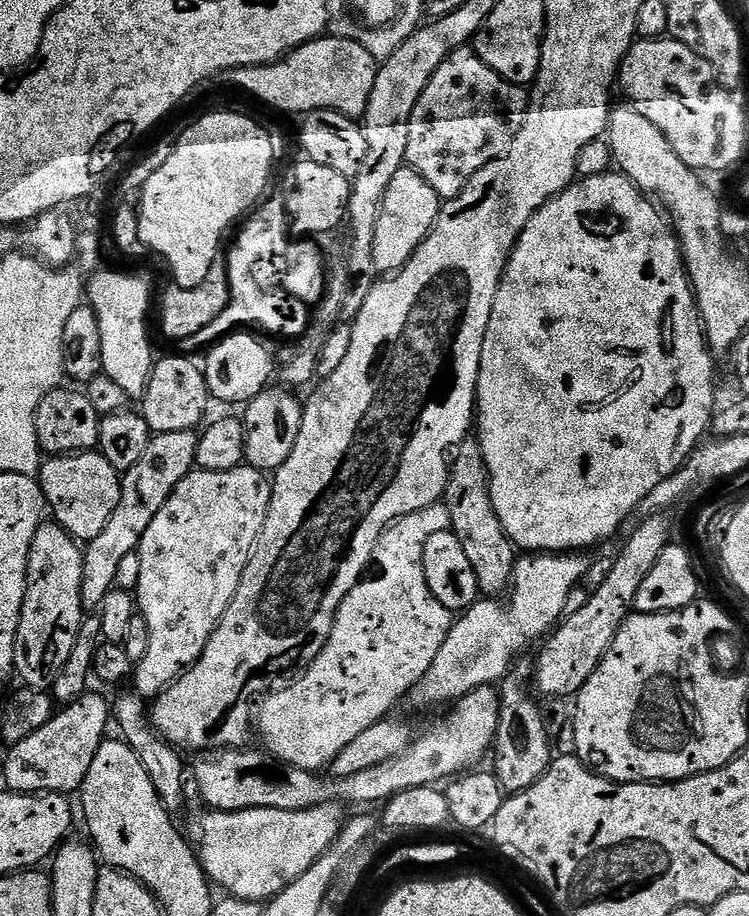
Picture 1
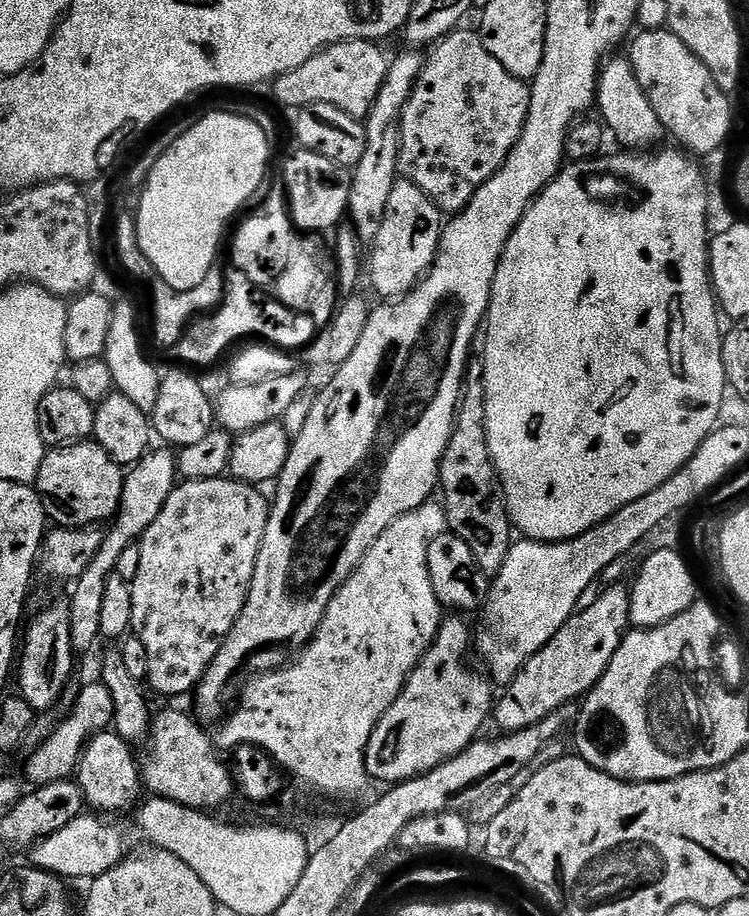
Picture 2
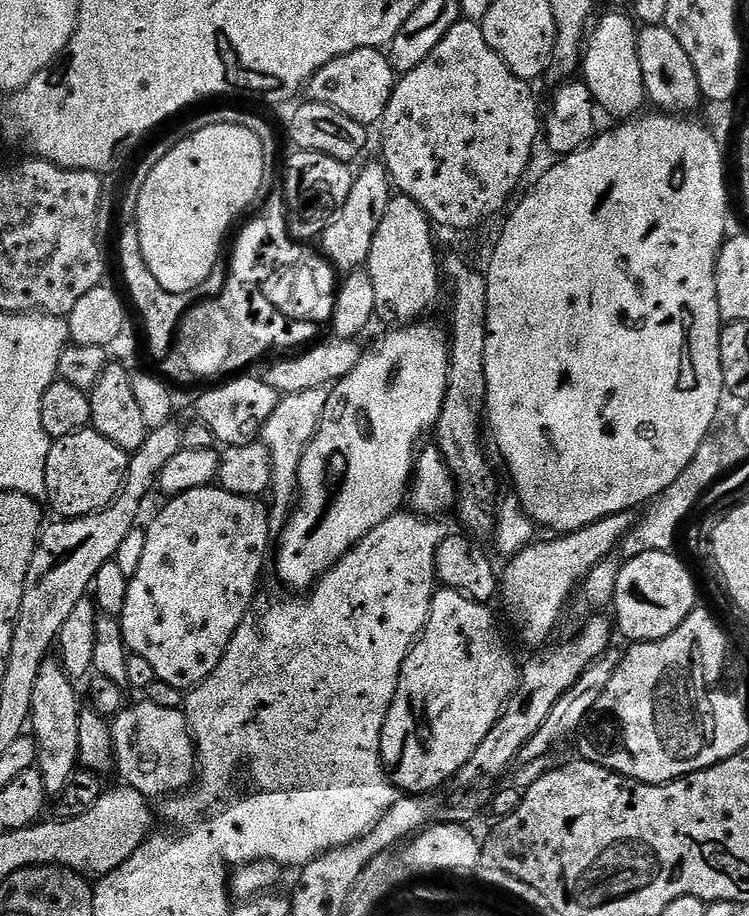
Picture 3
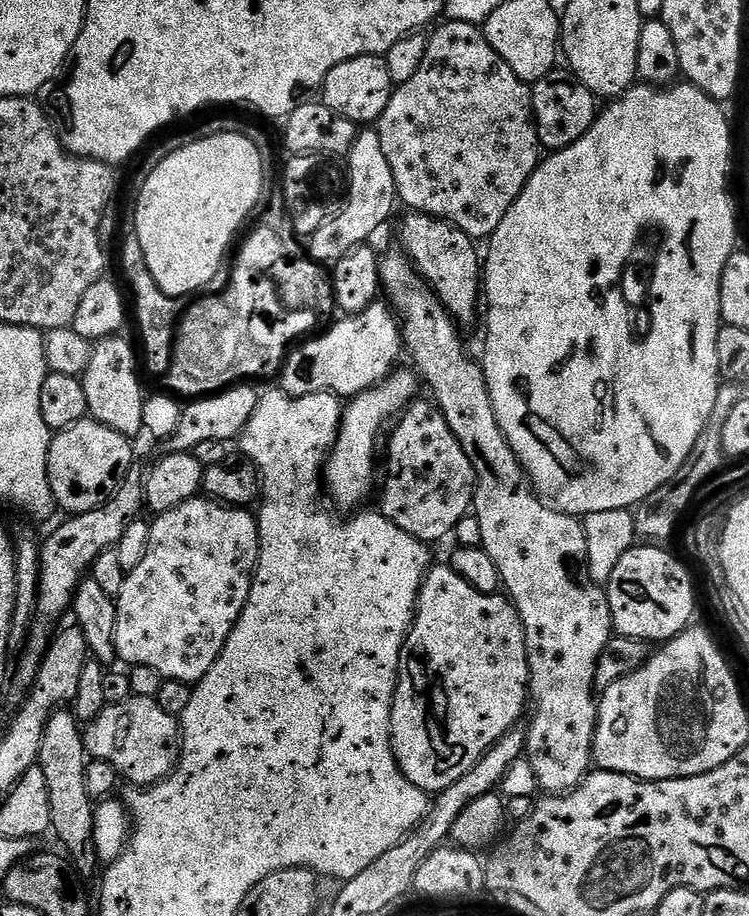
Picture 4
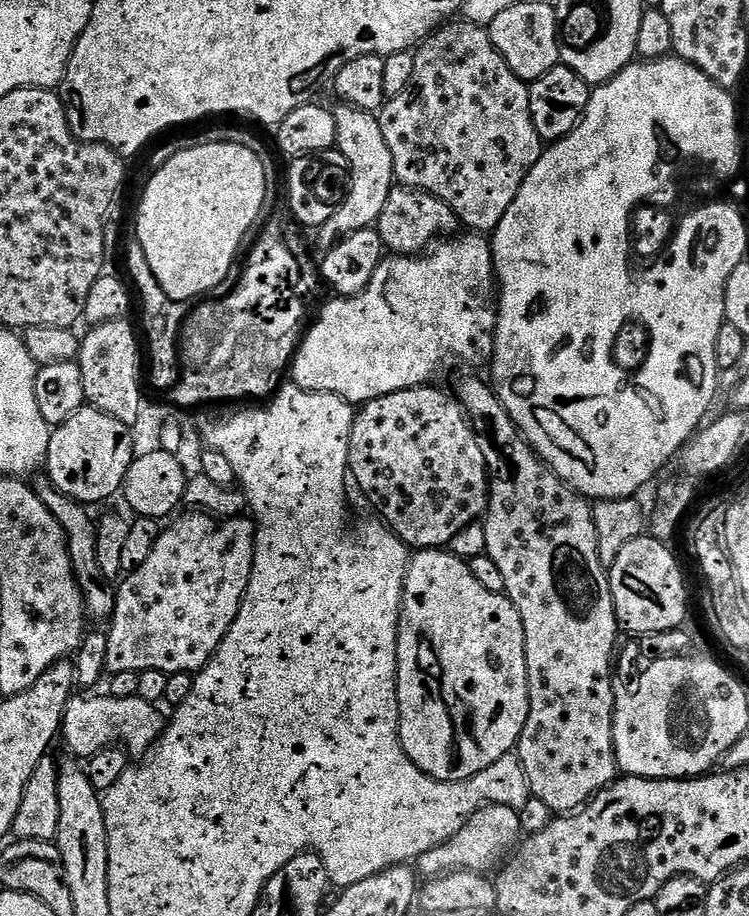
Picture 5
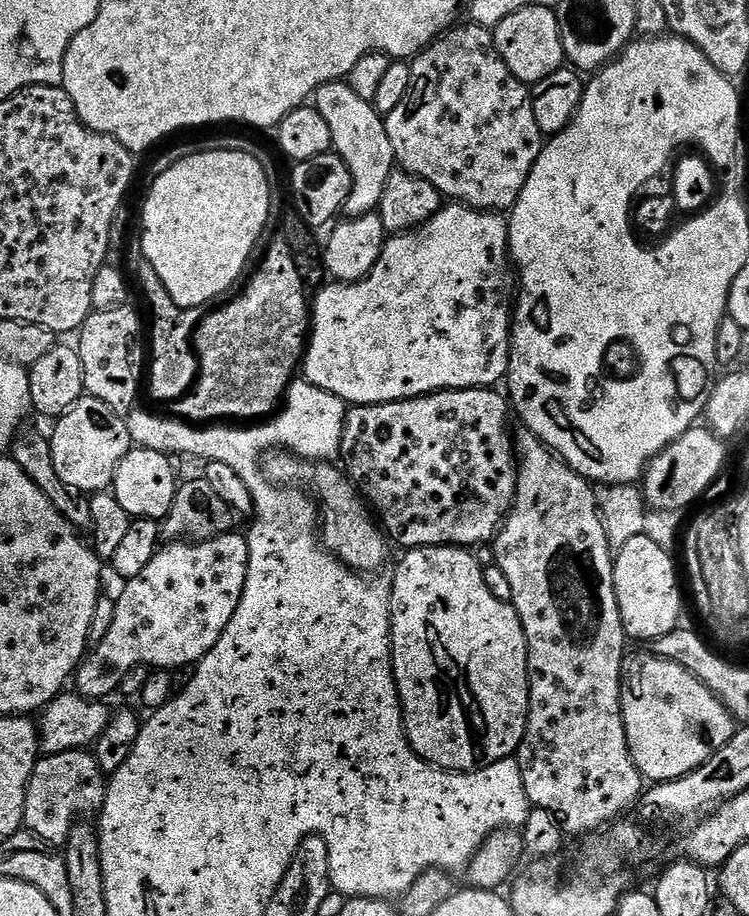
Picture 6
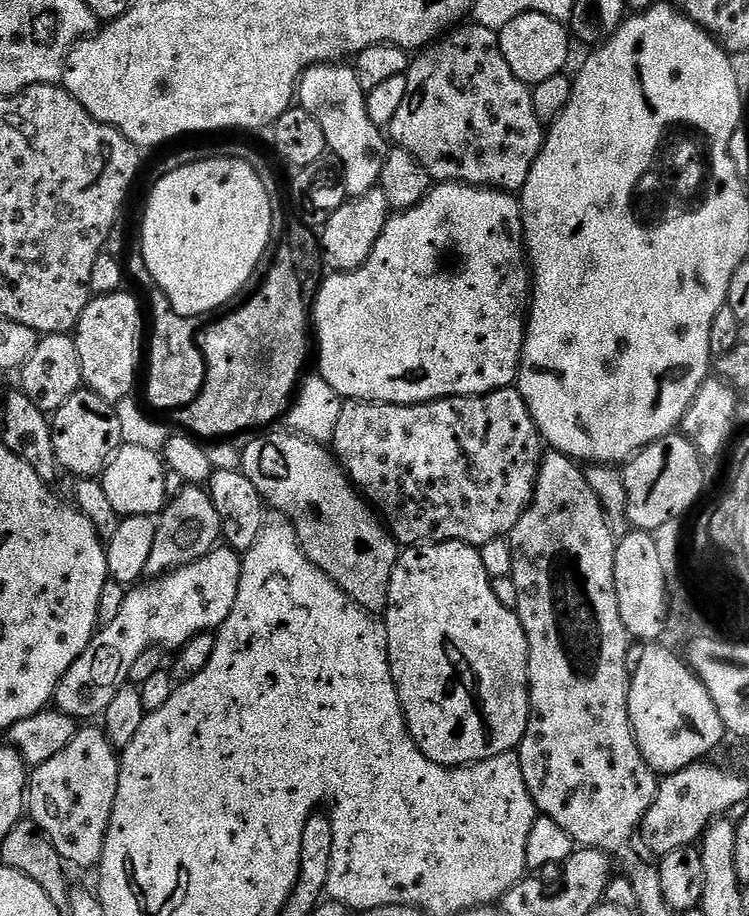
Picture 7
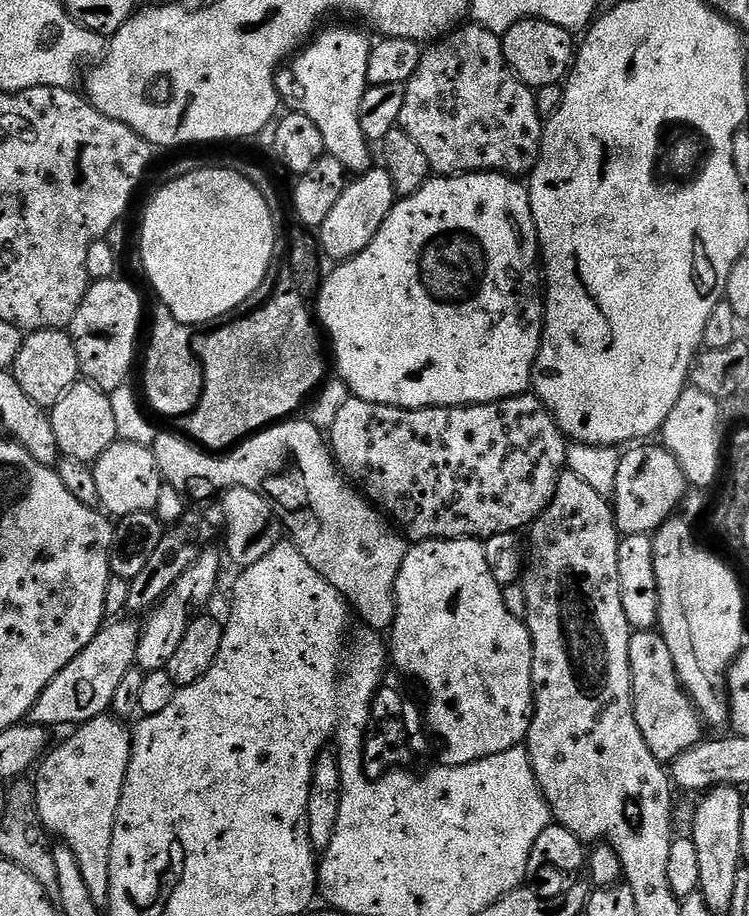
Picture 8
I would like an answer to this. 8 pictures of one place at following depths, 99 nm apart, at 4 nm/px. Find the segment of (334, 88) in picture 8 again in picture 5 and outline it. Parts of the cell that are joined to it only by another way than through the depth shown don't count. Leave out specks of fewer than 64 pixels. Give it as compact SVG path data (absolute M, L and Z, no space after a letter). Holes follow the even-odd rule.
M340 102L332 108L336 123L336 143L350 173L348 196L342 206L318 229L321 249L333 248L344 237L363 228L371 228L386 207L386 198L390 198L394 187L394 162L390 158L390 146L386 146L386 137L382 134L379 119L373 113Z

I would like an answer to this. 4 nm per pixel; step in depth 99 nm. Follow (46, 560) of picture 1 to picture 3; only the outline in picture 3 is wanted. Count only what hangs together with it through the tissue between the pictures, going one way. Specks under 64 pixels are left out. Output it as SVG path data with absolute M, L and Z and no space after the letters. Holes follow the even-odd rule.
M49 658L42 662L42 670L38 674L38 682L34 682L34 702L32 703L32 719L30 732L40 749L37 765L42 774L42 782L46 786L49 797L56 798L72 783L80 762L78 754L78 722L82 705L76 697L77 685L71 676L64 671L59 659Z

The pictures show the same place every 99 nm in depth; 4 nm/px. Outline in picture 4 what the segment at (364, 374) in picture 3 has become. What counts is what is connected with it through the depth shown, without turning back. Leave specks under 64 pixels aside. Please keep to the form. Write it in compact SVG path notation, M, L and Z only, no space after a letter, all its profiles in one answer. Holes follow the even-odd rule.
M405 366L397 367L392 373L390 373L384 379L384 381L382 381L382 383L376 385L375 388L367 388L364 392L360 392L358 395L351 397L351 399L349 399L347 401L347 403L345 403L343 405L342 415L340 417L340 433L338 433L336 436L336 445L334 445L334 447L332 448L332 452L328 456L328 463L325 464L325 466L324 466L324 470L322 473L322 480L325 485L332 484L332 496L344 508L353 507L352 509L355 509L357 506L360 506L360 505L355 506L355 504L362 503L363 500L366 499L367 496L371 494L372 483L374 483L375 480L377 483L377 480L378 480L378 472L377 472L377 476L376 476L376 439L379 438L380 431L382 431L384 428L384 423L386 423L385 424L385 428L386 428L386 425L389 423L389 421L391 421L393 418L399 417L400 413L403 412L404 409L407 408L408 405L411 404L413 400L417 399L417 396L418 396L418 392L416 392L416 384L418 385L417 373L415 371L413 371L413 369L411 367L408 367L409 369L404 368L404 367Z

